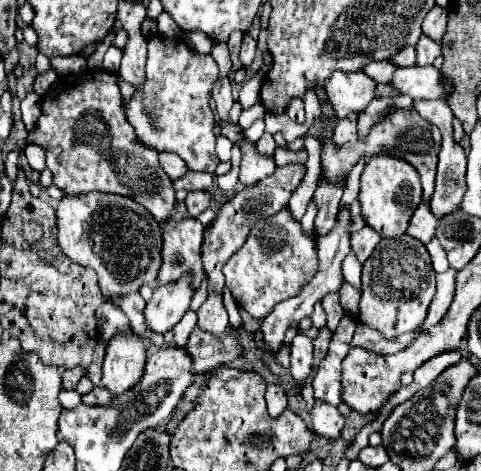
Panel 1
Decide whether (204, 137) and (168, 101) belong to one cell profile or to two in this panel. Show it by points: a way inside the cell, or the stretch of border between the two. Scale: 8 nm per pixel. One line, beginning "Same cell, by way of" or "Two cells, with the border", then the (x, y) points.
Same cell, by way of (186, 122)

